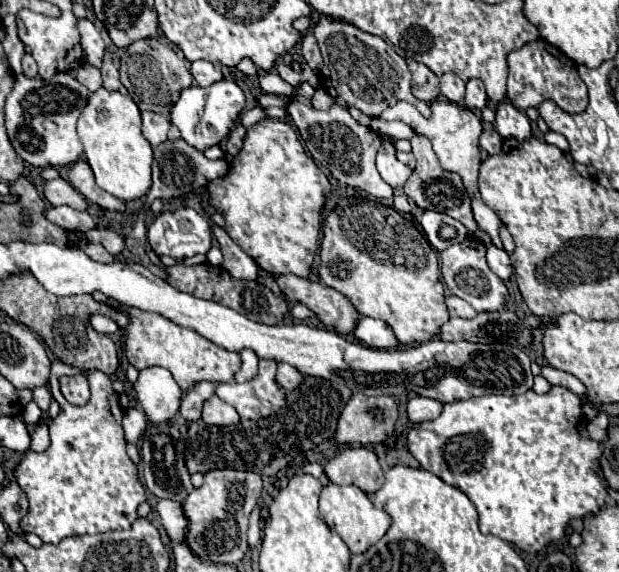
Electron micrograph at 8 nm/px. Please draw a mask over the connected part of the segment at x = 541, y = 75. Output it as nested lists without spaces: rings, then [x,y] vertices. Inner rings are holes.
[[[537,38],[535,42],[525,44],[519,50],[507,54],[509,78],[507,78],[507,98],[517,110],[527,110],[531,106],[539,106],[543,100],[555,100],[565,112],[577,114],[587,108],[587,86],[577,74],[577,66],[571,58],[567,58],[561,50]]]

